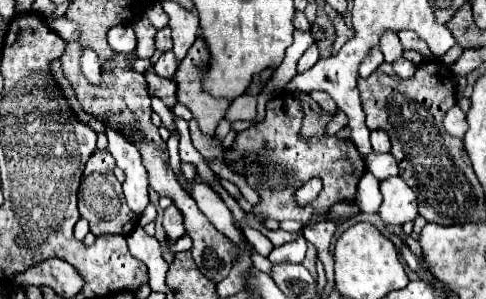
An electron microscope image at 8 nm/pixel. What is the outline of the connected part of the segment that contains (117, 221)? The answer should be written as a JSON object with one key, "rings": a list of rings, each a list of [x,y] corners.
{"rings":[[[95,150],[83,172],[83,180],[81,180],[81,188],[79,188],[79,212],[89,222],[91,234],[95,234],[95,236],[101,236],[101,234],[127,236],[137,224],[135,214],[125,204],[125,198],[121,192],[121,182],[115,178],[113,168],[115,168],[113,156],[107,150]]]}

